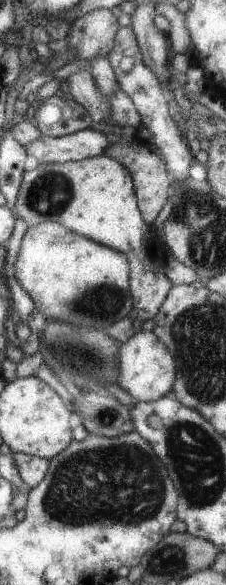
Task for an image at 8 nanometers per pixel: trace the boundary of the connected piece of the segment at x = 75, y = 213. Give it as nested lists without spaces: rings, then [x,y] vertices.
[[[104,155],[85,158],[67,163],[39,164],[36,169],[26,171],[22,177],[22,184],[16,199],[18,217],[29,227],[43,222],[54,221],[65,226],[69,231],[81,234],[83,237],[109,246],[110,249],[124,253],[130,265],[130,289],[133,290],[135,319],[141,321],[152,320],[165,304],[174,285],[164,273],[162,267],[162,243],[156,231],[156,224],[145,221],[144,215],[138,208],[135,186],[129,170],[120,162]]]

